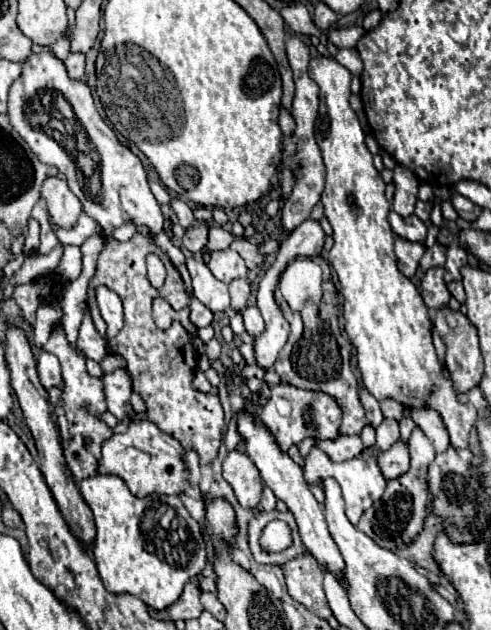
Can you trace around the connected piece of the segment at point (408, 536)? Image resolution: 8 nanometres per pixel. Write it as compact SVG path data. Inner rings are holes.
M416 426L410 440L410 470L394 480L388 480L384 496L360 518L358 530L368 534L378 546L396 550L398 546L410 544L422 530L426 518L426 504L428 504L428 464L434 460L436 452L432 442L424 436L424 432Z

